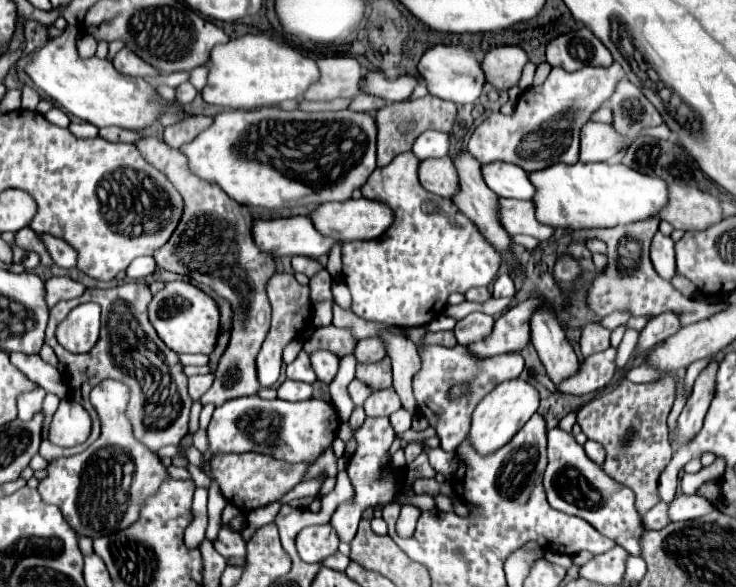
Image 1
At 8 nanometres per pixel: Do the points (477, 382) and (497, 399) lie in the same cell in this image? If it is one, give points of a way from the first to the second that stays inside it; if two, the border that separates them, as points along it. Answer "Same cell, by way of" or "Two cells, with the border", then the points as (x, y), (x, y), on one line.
Two cells, with the border (468, 438), (472, 416), (479, 401), (499, 383), (519, 377)

